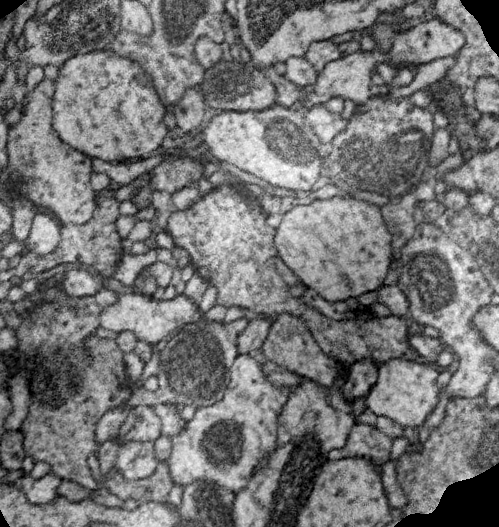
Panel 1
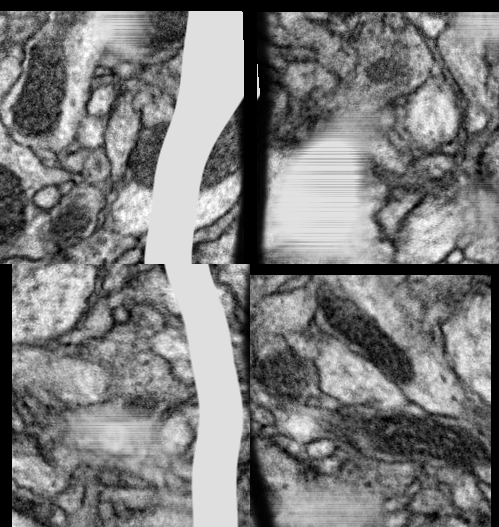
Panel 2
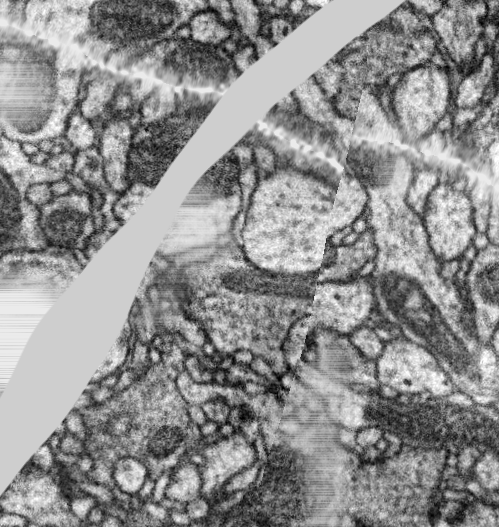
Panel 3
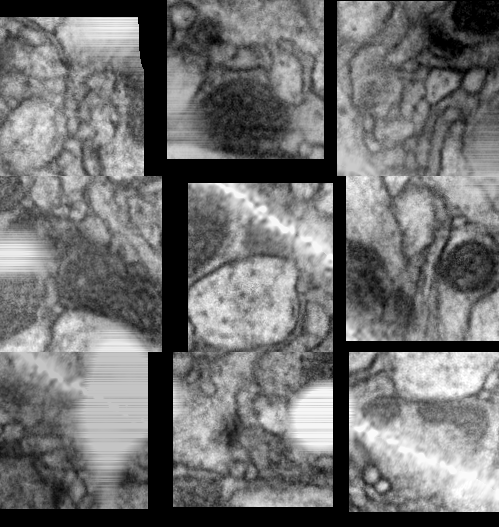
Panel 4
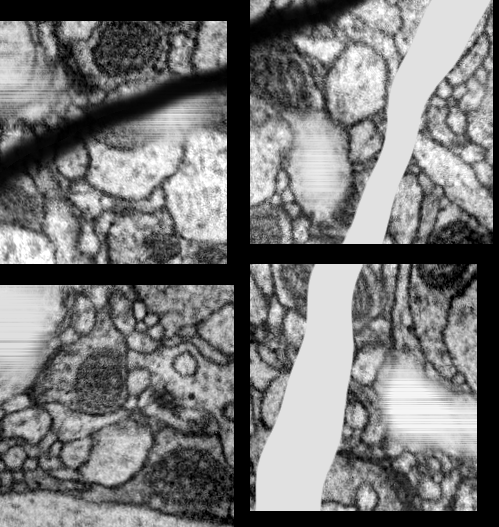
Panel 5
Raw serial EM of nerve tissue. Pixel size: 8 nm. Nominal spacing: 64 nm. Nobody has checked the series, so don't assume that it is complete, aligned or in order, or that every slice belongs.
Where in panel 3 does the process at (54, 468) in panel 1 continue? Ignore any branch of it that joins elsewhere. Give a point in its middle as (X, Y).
(292, 484)

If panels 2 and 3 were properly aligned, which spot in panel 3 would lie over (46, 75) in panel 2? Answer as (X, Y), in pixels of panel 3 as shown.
(41, 73)

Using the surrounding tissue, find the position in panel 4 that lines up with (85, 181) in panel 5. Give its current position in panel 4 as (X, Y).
(317, 207)

